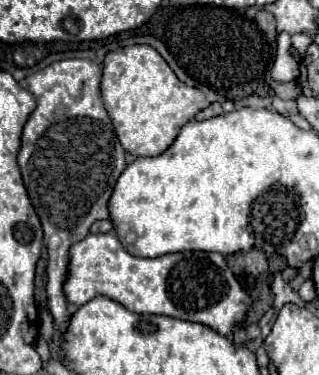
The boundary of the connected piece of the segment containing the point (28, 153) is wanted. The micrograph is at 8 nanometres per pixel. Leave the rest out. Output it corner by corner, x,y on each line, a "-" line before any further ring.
90,59
56,61
56,63
50,63
46,69
32,73
26,79
28,91
36,97
36,109
24,125
18,165
22,171
30,201
42,221
44,237
50,239
52,235
58,235
62,239
58,249
48,251
48,283
46,283
48,305
50,305
54,325
60,335
64,335
68,331
68,321
70,321
68,301
64,295
64,283
68,277
70,247
88,235
88,231
96,219
110,217
108,201
110,201
110,195
114,191
114,185
116,185
120,173
126,167
124,149
118,143
118,137
114,135
114,125
102,105
100,79
102,79
102,69
96,63
92,63

